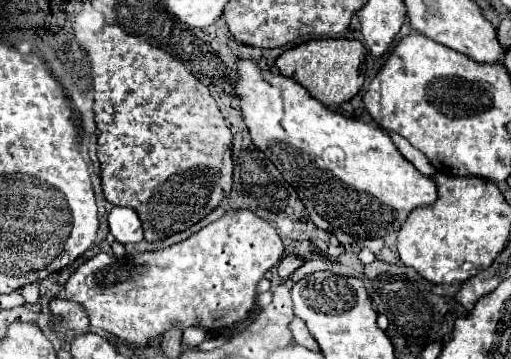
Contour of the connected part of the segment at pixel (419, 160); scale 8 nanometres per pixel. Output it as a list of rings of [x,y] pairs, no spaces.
[[[387,131],[391,139],[393,140],[394,144],[397,146],[401,154],[410,161],[422,174],[425,176],[433,175],[436,170],[430,164],[428,159],[422,154],[419,150],[411,146],[408,140],[405,140],[402,136],[395,132]]]

